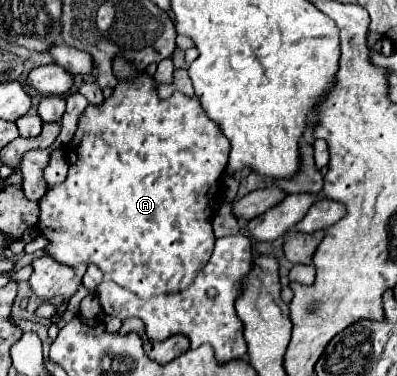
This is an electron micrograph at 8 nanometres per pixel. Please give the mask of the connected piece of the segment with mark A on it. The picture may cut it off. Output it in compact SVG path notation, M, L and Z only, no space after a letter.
M117 59L113 63L113 71L121 81L115 87L115 93L109 99L105 99L105 103L101 107L89 105L85 109L85 113L79 119L75 137L65 147L65 153L69 157L67 179L57 187L49 187L49 193L39 201L39 209L41 209L39 231L49 239L49 245L47 245L49 255L53 259L57 259L59 263L65 263L71 267L77 267L81 263L87 263L87 265L93 263L117 285L131 289L139 297L151 297L157 293L167 293L167 291L181 291L181 289L189 287L189 283L193 281L193 277L199 273L199 269L203 267L203 263L209 259L209 255L213 251L215 235L213 235L213 227L209 223L209 215L211 215L209 201L219 195L219 177L229 161L229 141L225 139L225 135L221 133L217 123L207 119L207 115L197 99L189 99L183 93L173 93L171 99L161 101L157 97L153 79L147 77L145 73L137 73L133 67L129 67L129 63L125 59Z

